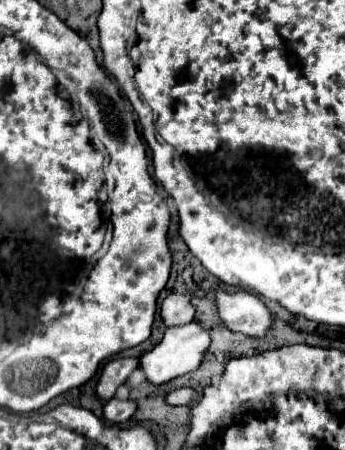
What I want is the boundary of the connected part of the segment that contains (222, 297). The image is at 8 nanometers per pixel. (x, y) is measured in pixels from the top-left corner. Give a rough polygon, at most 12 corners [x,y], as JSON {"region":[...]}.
{"region":[[214,291],[220,319],[250,337],[268,333],[272,315],[248,291]]}

